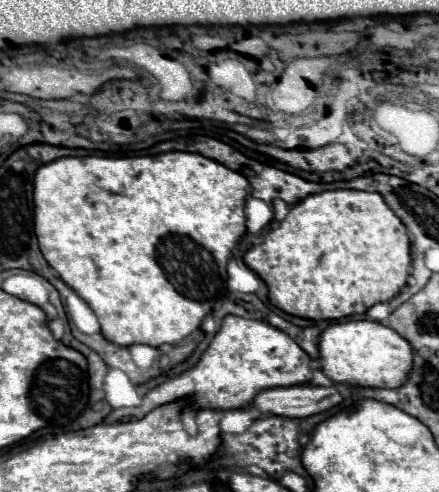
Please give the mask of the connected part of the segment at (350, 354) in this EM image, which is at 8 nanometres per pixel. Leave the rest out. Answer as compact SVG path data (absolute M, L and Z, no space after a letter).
M346 321L330 325L320 337L322 371L332 383L358 387L400 387L412 371L412 345L390 327L376 321Z

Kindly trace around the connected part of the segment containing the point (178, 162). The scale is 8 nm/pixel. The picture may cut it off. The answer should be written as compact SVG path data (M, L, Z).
M168 151L160 155L142 155L142 157L111 157L86 155L84 157L60 157L52 163L37 169L34 179L34 231L40 243L40 251L44 259L56 269L66 285L70 285L96 313L102 335L120 345L128 347L134 343L144 343L152 347L160 347L166 343L180 343L190 333L194 333L202 319L212 311L214 303L226 295L226 263L232 257L232 251L240 237L246 233L246 215L244 215L244 201L248 195L248 179L214 159L208 159L198 153L184 153L184 151Z

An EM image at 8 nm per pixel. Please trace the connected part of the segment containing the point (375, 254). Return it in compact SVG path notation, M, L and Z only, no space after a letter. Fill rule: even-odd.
M338 189L308 195L296 203L286 219L272 229L260 245L244 255L244 263L264 279L272 305L288 315L318 321L362 315L372 305L390 301L406 285L412 257L408 231L384 203L380 193Z

